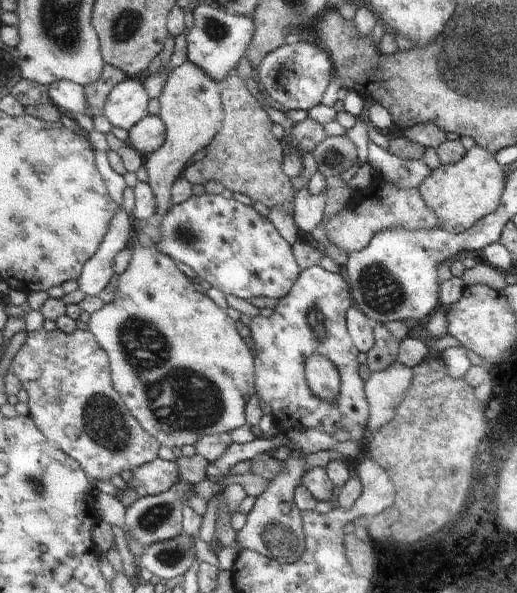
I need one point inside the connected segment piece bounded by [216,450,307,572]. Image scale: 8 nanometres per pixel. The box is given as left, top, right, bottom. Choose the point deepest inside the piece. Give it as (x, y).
(274, 528)

